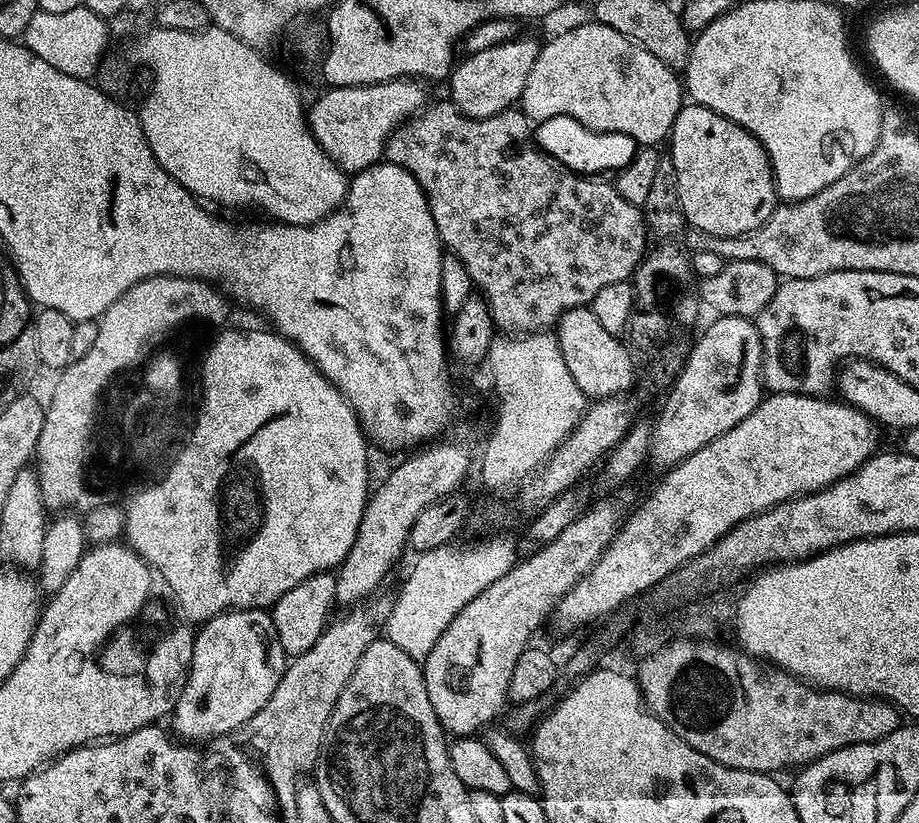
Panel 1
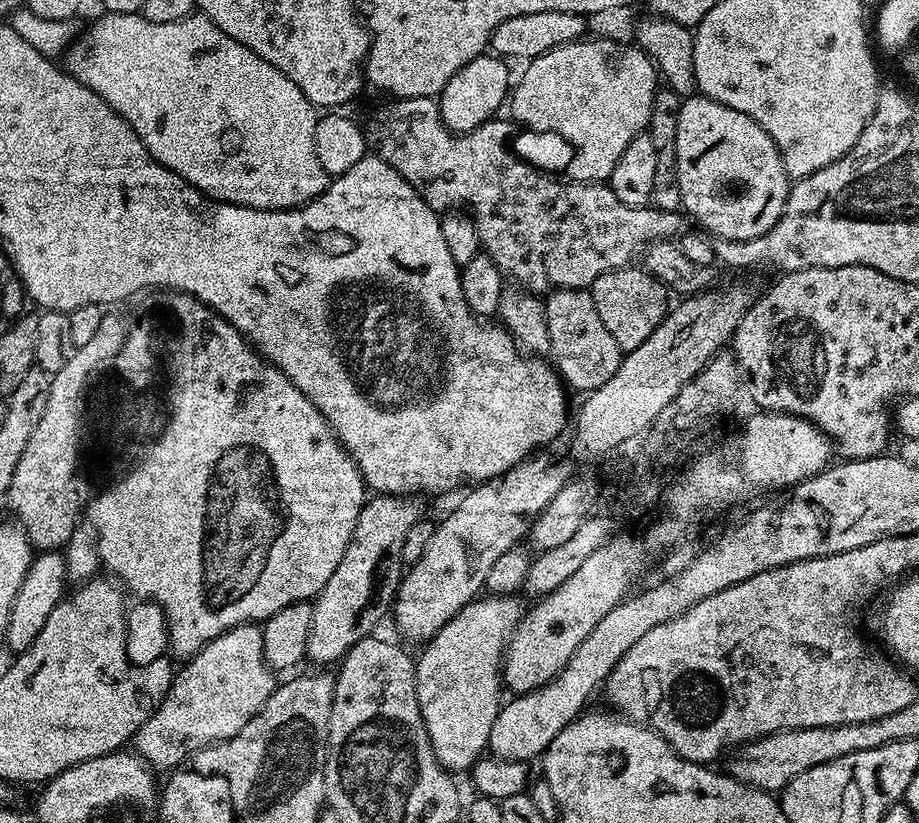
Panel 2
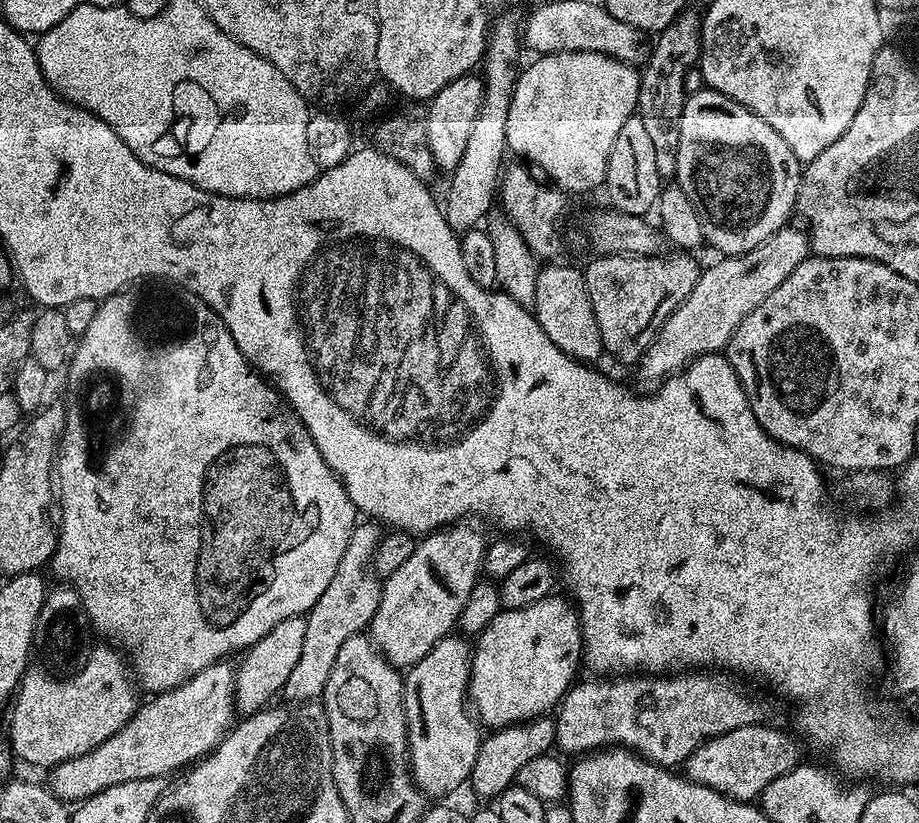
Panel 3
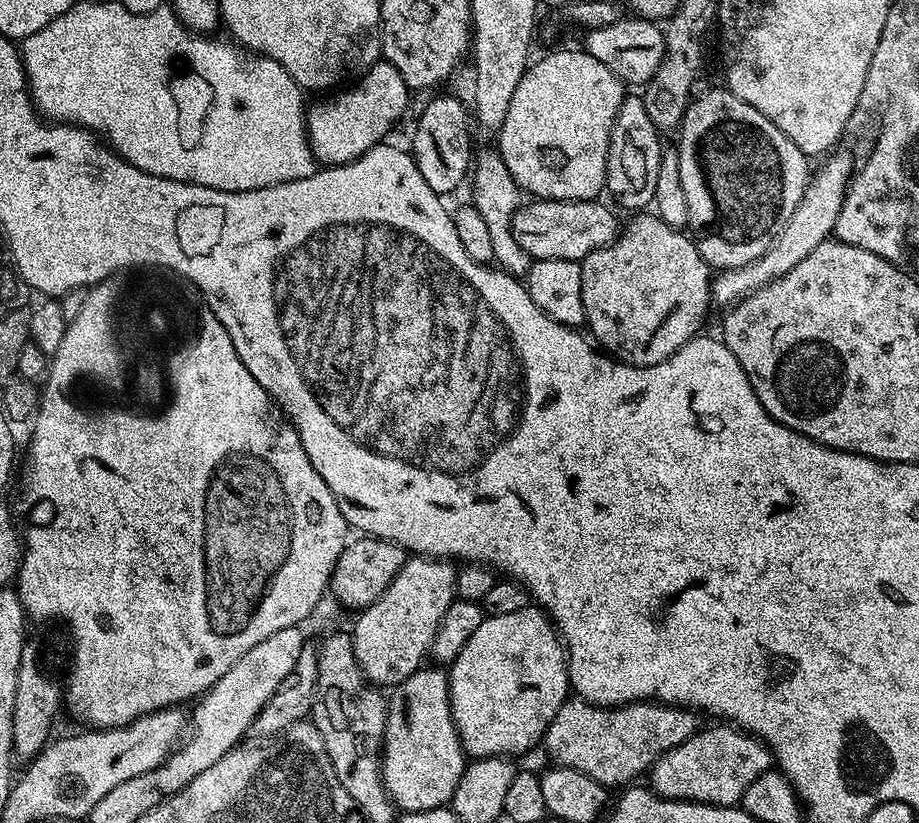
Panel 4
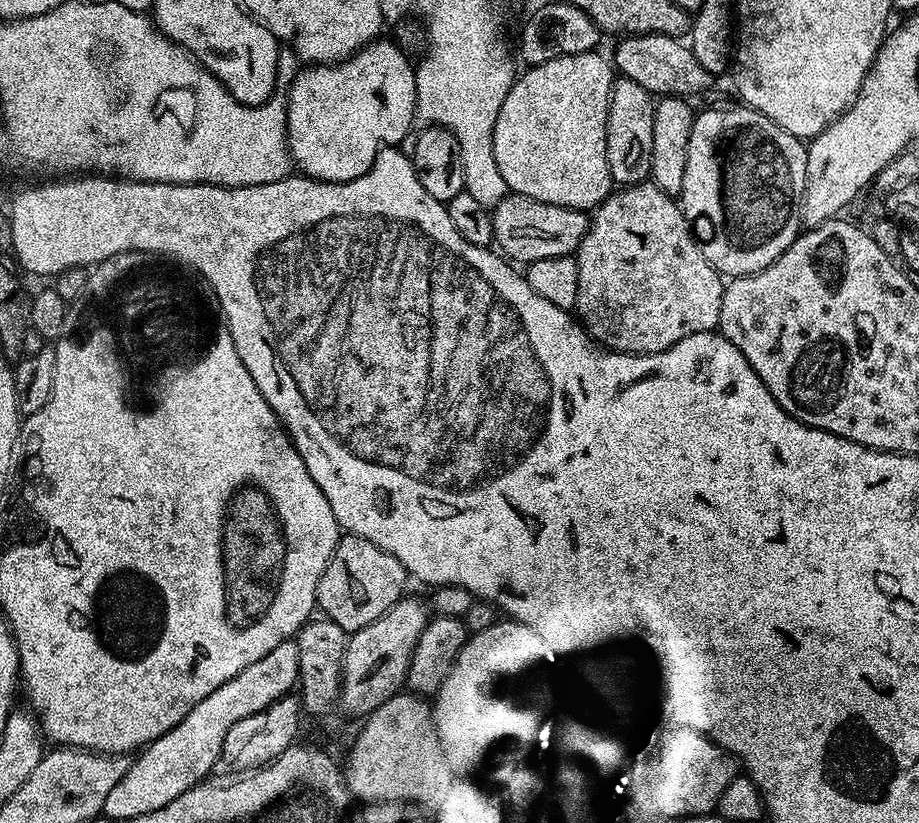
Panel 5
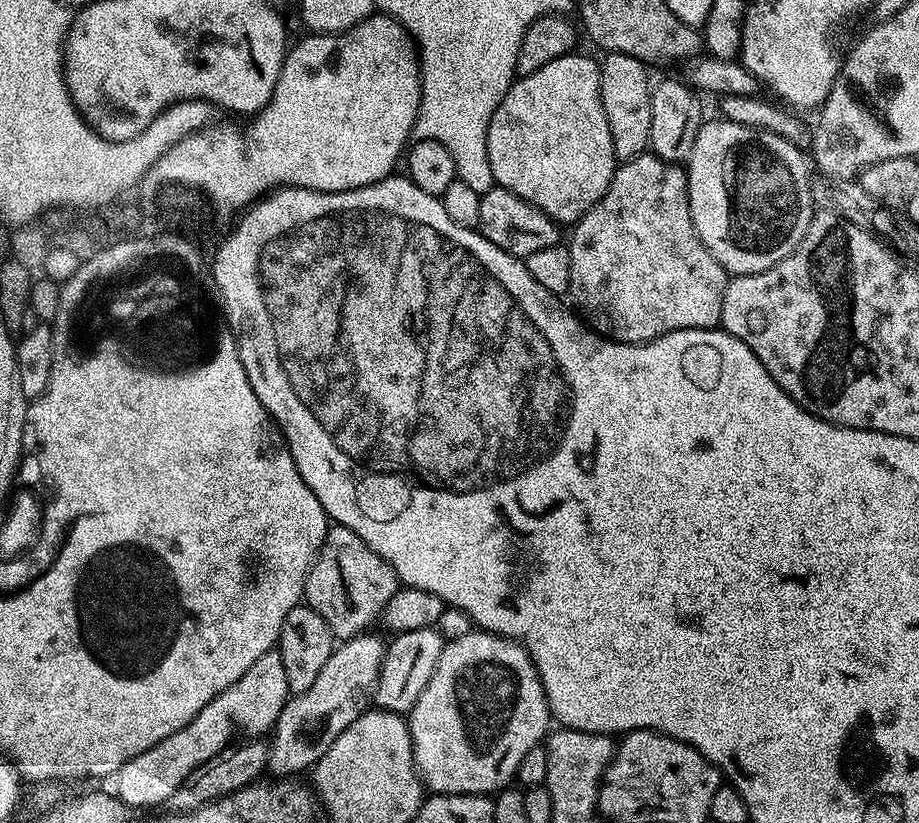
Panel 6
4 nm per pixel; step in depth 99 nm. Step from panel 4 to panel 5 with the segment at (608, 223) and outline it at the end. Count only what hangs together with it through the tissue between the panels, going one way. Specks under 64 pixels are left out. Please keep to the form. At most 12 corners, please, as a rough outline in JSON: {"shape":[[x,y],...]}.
{"shape":[[517,192],[490,213],[495,247],[533,264],[573,255],[589,213]]}

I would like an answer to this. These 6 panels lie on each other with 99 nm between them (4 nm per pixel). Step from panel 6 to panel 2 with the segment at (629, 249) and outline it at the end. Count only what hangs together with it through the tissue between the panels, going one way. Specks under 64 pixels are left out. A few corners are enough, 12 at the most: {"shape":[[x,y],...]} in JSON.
{"shape":[[640,266],[603,272],[591,289],[621,353],[654,334],[669,289]]}

